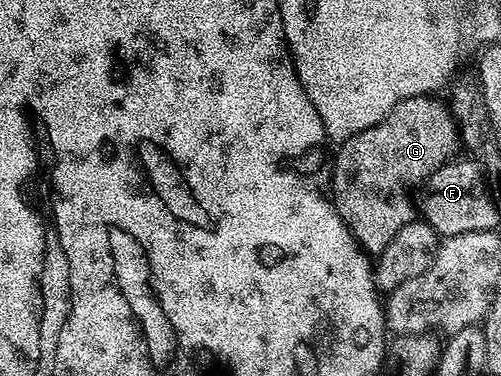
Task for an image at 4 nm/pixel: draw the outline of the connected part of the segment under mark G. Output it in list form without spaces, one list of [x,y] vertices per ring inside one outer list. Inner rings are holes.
[[[427,94],[400,102],[376,126],[360,130],[360,134],[352,134],[352,138],[341,141],[337,145],[338,153],[335,156],[333,153],[329,169],[329,195],[334,201],[334,209],[367,254],[382,252],[402,227],[416,219],[416,200],[410,197],[410,191],[413,188],[415,191],[439,166],[455,159],[457,152],[454,151],[460,148],[458,122],[454,113],[438,98],[437,95]]]

